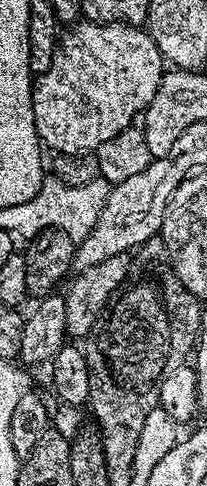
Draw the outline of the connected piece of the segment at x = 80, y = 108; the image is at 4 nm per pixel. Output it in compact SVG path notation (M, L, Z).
M77 20L68 27L69 30L60 35L57 40L57 46L53 49L53 59L51 64L45 70L40 71L39 77L33 82L33 119L35 120L35 128L37 135L41 138L42 143L46 147L49 146L61 156L85 156L90 152L95 152L104 141L118 136L125 129L132 127L135 120L133 117L140 115L145 107L149 105L149 101L155 96L155 92L159 88L163 77L163 59L159 48L155 44L155 40L149 34L148 29L138 28L135 26L122 26L120 24L102 24L99 22L91 22L88 20Z

